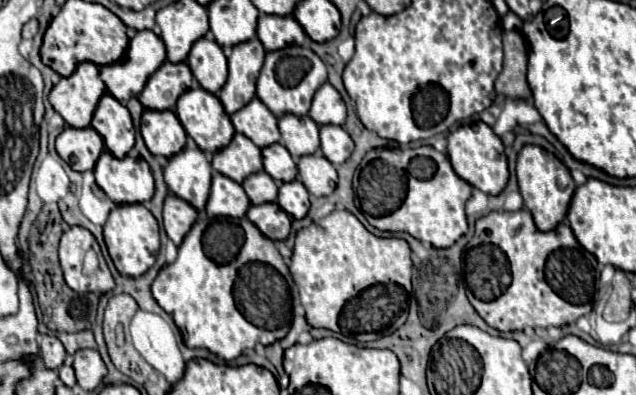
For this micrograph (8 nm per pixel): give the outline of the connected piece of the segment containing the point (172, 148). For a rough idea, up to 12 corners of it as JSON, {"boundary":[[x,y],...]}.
{"boundary":[[145,110],[141,136],[153,156],[183,150],[173,110]]}

